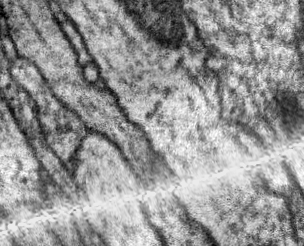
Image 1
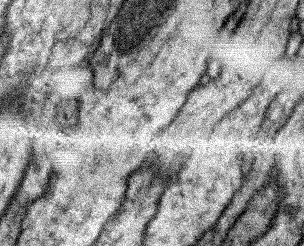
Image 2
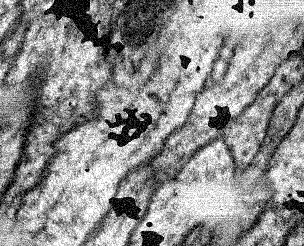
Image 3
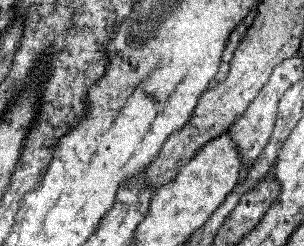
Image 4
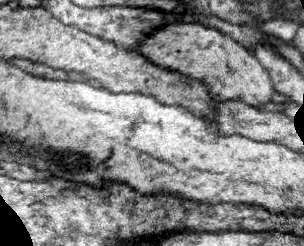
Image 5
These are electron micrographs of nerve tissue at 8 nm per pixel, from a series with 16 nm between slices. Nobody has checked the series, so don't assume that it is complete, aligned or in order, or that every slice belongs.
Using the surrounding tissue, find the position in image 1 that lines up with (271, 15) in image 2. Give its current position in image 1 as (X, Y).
(25, 14)

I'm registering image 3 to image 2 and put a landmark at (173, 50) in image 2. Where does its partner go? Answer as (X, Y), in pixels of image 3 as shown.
(177, 49)

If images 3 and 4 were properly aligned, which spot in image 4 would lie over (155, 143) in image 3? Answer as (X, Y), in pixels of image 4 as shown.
(150, 149)

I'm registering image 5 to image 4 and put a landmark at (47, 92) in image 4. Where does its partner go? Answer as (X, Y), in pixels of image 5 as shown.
(157, 234)

